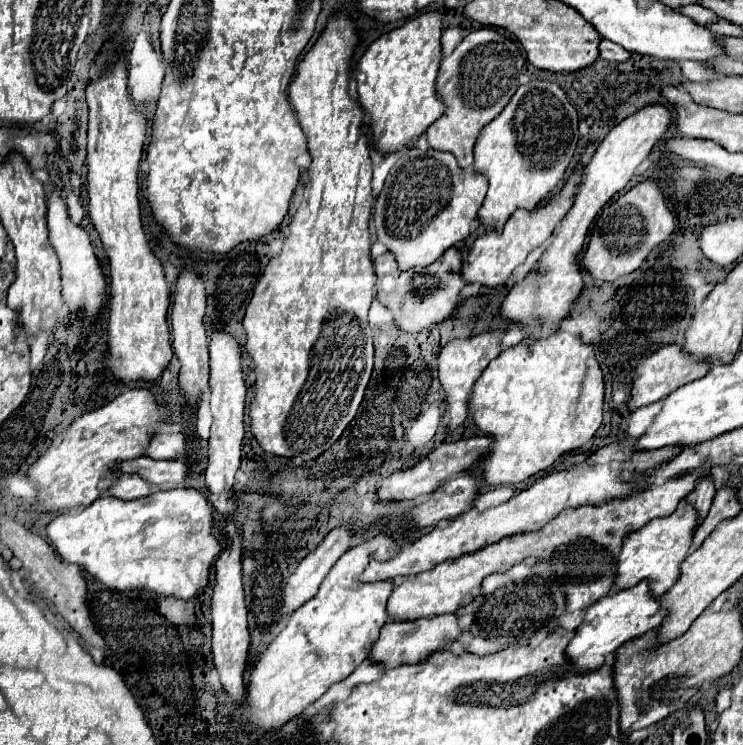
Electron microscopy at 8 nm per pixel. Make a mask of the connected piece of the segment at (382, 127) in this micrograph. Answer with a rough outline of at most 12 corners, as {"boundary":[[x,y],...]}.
{"boundary":[[442,14],[384,32],[358,60],[358,102],[386,154],[444,114]]}

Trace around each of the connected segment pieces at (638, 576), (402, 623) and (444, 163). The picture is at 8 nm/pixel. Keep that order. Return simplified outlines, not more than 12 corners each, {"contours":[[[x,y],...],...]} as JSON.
{"contours":[[[676,512],[626,536],[614,584],[646,578],[668,592],[690,554],[698,512]],[[456,614],[390,620],[372,660],[418,664],[458,640]],[[412,148],[376,198],[376,240],[426,268],[478,226],[486,176]]]}

